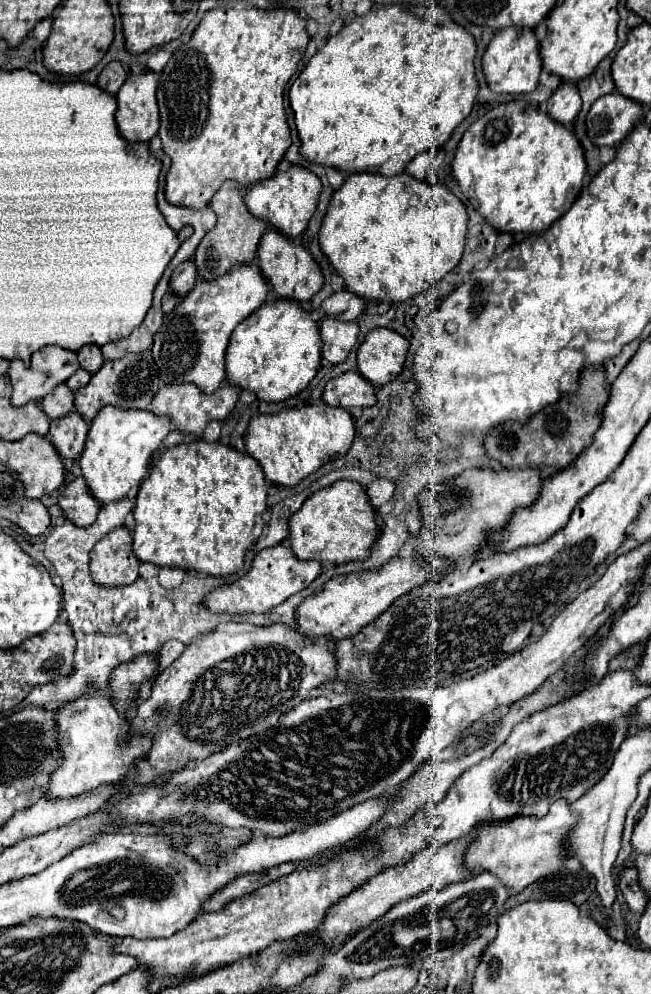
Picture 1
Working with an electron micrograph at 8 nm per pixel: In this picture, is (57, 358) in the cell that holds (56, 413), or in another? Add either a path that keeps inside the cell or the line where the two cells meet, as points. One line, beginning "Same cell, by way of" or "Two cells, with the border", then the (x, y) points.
Two cells, with the border (40, 403), (41, 400), (46, 395), (48, 395), (48, 393), (52, 392), (52, 389), (54, 389), (54, 387), (57, 387), (59, 384), (66, 382)

